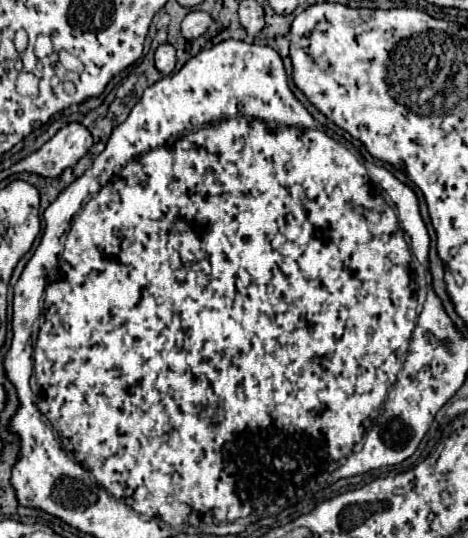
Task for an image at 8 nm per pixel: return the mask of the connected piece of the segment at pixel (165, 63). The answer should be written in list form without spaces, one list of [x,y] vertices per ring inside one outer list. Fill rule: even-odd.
[[[161,44],[155,50],[155,66],[157,66],[157,70],[161,70],[163,74],[171,74],[175,64],[177,64],[175,48],[171,44]]]

